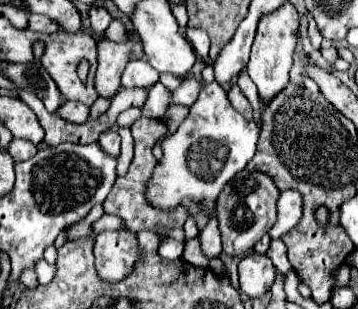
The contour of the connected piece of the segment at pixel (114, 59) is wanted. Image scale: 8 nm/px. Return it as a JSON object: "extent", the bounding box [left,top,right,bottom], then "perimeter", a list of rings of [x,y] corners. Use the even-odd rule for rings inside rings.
{"extent":[95,31,143,97],"perimeter":[[[127,31],[129,39],[115,43],[109,39],[101,39],[97,43],[97,51],[99,51],[99,67],[97,67],[97,77],[95,77],[95,85],[97,85],[97,93],[101,97],[113,97],[117,93],[117,89],[121,87],[121,73],[125,69],[125,65],[133,59],[141,59],[143,57],[143,49],[141,45],[135,41],[135,37]]]}

